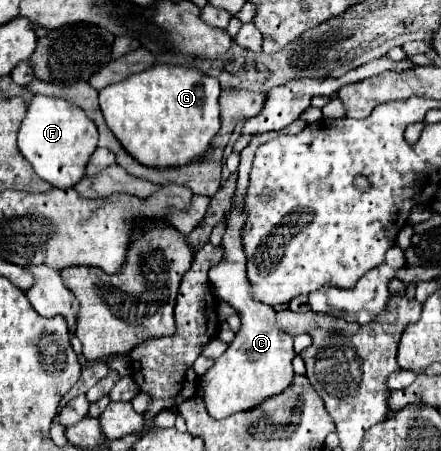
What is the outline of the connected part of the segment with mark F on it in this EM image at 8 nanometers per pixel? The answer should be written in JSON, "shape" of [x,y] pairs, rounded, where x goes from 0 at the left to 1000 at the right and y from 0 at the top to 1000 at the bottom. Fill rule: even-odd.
{"shape":[[[77,211],[59,264],[41,290],[41,330],[73,361],[91,397],[132,419],[168,415],[190,392],[200,353],[209,348],[218,322],[222,286],[195,251],[181,246],[181,237],[154,228],[150,220]]]}

